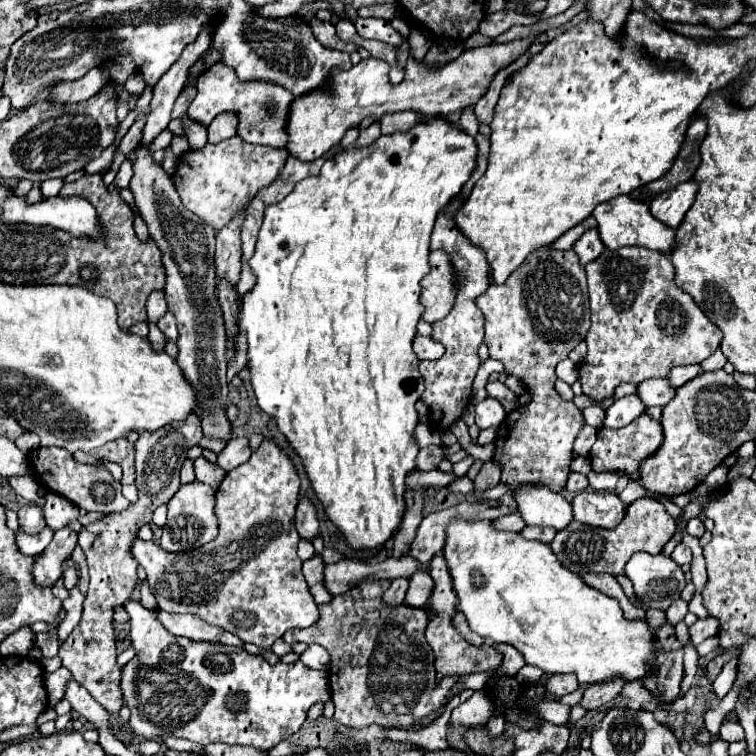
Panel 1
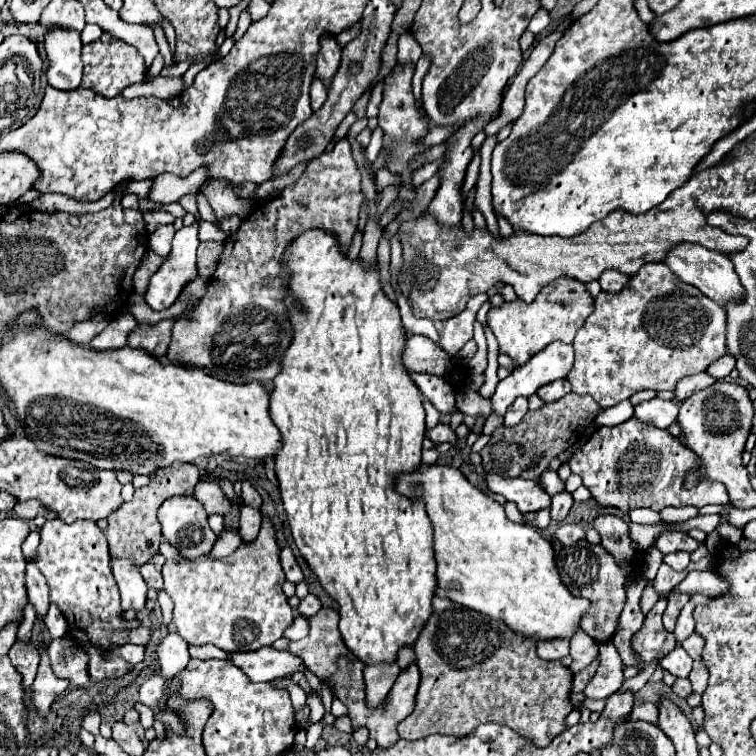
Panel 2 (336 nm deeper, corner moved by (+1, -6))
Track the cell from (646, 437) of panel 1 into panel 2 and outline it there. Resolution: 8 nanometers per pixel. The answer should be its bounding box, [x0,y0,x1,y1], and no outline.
[569,417,729,511]

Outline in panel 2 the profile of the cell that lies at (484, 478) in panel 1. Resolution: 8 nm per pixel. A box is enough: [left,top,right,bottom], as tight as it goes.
[483,393,601,481]

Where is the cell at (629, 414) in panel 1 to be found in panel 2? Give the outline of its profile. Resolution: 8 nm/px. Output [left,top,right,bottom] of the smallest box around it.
[635,397,679,429]

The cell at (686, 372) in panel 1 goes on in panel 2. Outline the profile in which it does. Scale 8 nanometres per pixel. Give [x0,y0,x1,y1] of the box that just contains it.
[707,353,735,379]

